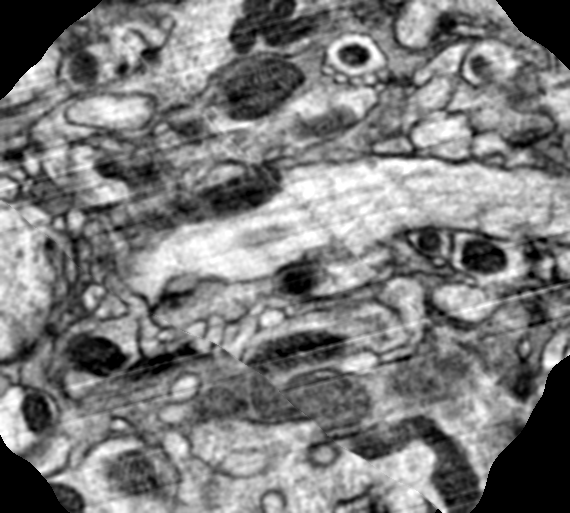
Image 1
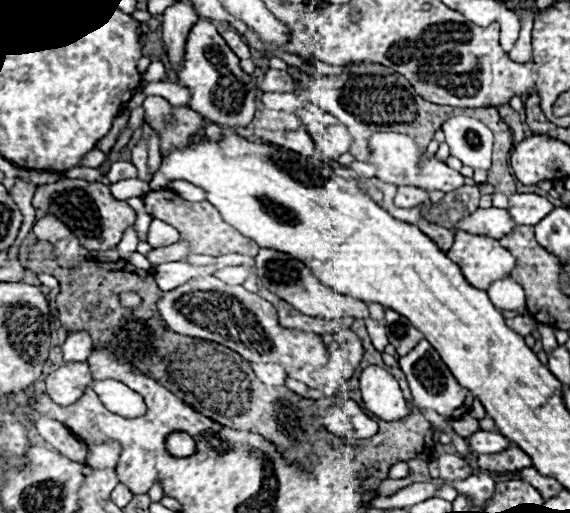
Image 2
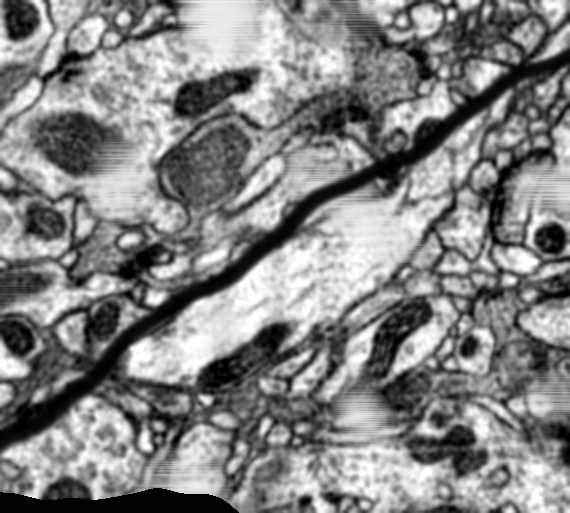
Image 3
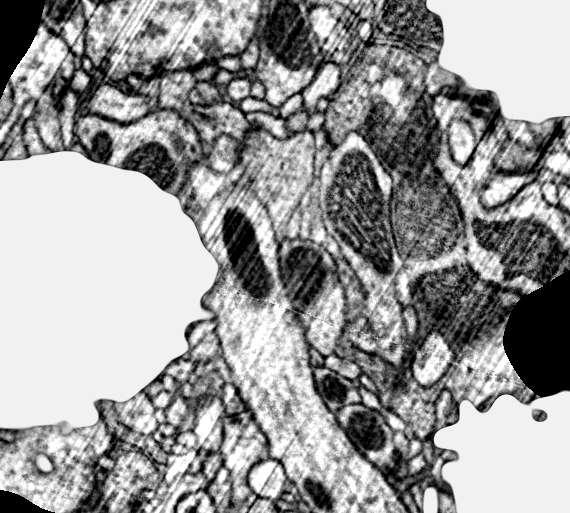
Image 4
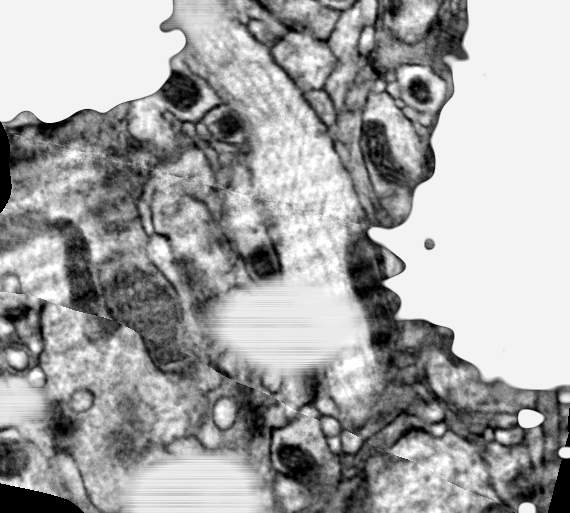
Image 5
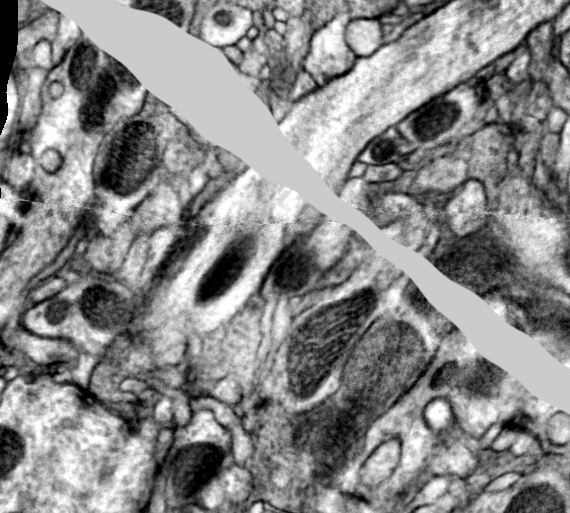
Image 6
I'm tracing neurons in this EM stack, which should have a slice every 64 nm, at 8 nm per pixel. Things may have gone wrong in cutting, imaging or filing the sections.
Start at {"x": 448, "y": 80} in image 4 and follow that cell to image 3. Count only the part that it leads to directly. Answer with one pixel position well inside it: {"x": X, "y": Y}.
{"x": 85, "y": 222}

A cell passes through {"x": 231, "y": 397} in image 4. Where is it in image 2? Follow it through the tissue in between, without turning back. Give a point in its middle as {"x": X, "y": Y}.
{"x": 445, "y": 237}

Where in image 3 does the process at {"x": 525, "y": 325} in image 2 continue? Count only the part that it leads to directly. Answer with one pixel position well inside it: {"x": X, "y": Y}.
{"x": 516, "y": 131}

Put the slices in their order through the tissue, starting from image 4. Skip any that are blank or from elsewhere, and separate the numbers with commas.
4, 6, 2, 1, 5, 3

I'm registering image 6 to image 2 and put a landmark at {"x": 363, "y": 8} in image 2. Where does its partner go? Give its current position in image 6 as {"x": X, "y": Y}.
{"x": 44, "y": 149}

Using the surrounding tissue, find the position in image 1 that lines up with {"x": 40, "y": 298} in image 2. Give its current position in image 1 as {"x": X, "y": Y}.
{"x": 120, "y": 443}

